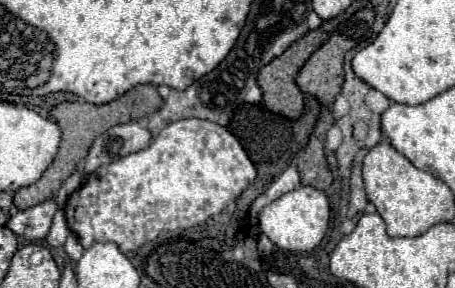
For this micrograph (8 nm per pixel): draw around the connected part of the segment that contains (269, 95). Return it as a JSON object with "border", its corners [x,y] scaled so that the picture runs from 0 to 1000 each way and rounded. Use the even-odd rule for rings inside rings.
{"border":[[[703,90],[699,104],[686,104],[673,125],[664,125],[659,139],[651,139],[620,194],[602,201],[593,222],[585,222],[585,236],[576,236],[576,250],[567,257],[567,299],[576,313],[576,361],[593,389],[620,396],[620,403],[629,403],[637,417],[659,410],[659,396],[668,382],[668,333],[664,333],[664,319],[655,313],[655,299],[646,285],[651,257],[668,229],[668,215],[681,201],[681,188],[695,181],[721,139],[721,125],[725,125],[725,111],[716,111],[716,97]]]}

